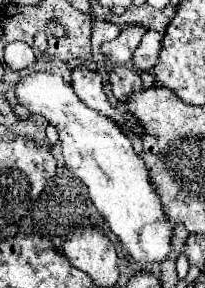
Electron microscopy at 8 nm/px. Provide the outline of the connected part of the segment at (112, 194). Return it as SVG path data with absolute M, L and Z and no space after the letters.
M38 72L24 76L16 86L16 96L32 114L42 114L58 128L66 168L86 184L92 204L106 218L110 230L118 236L132 262L142 268L166 262L172 254L174 224L166 216L160 192L150 182L150 174L136 154L132 140L114 124L114 120L86 108L74 90L60 76L52 74Z

